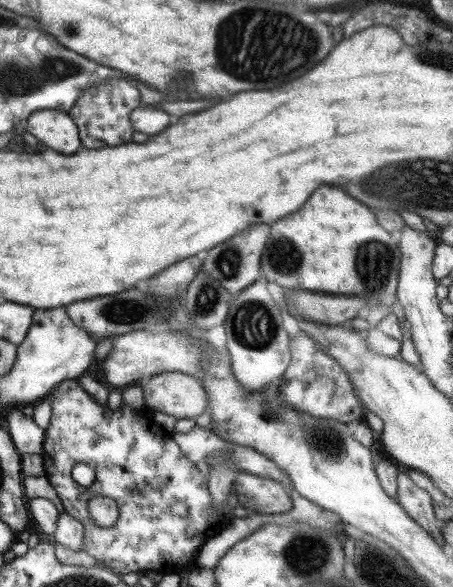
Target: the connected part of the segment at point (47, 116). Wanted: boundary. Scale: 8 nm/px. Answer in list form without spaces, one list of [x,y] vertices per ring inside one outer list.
[[[41,110],[27,119],[28,133],[33,135],[40,145],[46,145],[62,155],[72,155],[81,146],[77,127],[72,119],[57,110]]]

